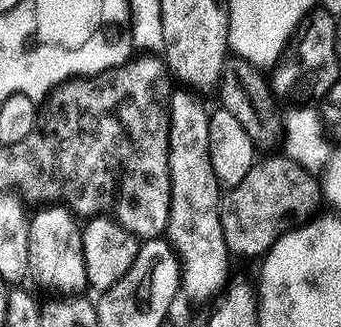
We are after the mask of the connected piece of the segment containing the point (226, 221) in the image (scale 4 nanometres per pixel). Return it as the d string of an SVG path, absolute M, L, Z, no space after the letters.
M282 155L271 157L268 161L260 160L251 168L249 175L245 175L245 179L241 179L241 183L230 186L222 194L219 202L221 231L225 235L228 253L236 258L262 258L271 250L273 243L277 243L277 239L281 235L285 235L290 229L295 229L298 225L305 225L312 220L320 212L319 204L322 206L324 201L320 178L312 170L303 169L297 162L290 161Z

